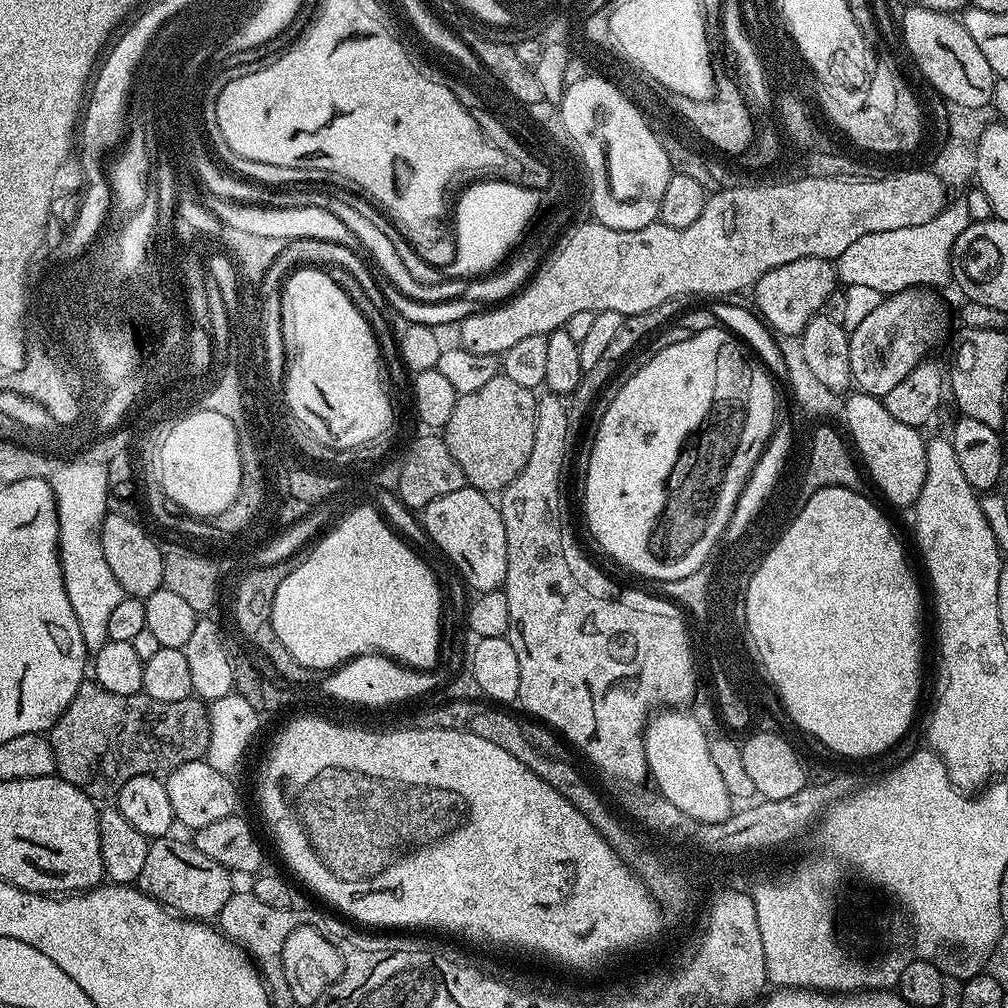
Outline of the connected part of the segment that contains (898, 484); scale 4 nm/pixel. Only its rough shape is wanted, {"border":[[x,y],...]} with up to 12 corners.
{"border":[[859,390],[842,420],[866,472],[894,507],[926,482],[926,440]]}

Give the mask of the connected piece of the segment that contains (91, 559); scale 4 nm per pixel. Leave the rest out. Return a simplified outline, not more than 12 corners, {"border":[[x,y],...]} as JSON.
{"border":[[103,463],[50,478],[66,596],[89,653],[125,598],[102,554]]}

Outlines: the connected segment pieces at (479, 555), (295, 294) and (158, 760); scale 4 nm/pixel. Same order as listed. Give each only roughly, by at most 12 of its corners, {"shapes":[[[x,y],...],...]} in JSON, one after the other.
{"shapes":[[[454,490],[422,525],[473,593],[503,589],[506,526],[485,493]],[[327,271],[281,290],[285,400],[360,450],[392,424],[382,357]],[[85,682],[47,738],[103,802],[210,746],[208,704]]]}

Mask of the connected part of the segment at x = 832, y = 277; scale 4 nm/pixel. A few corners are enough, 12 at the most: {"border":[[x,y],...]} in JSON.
{"border":[[798,258],[754,285],[773,333],[799,337],[838,277],[833,261]]}

